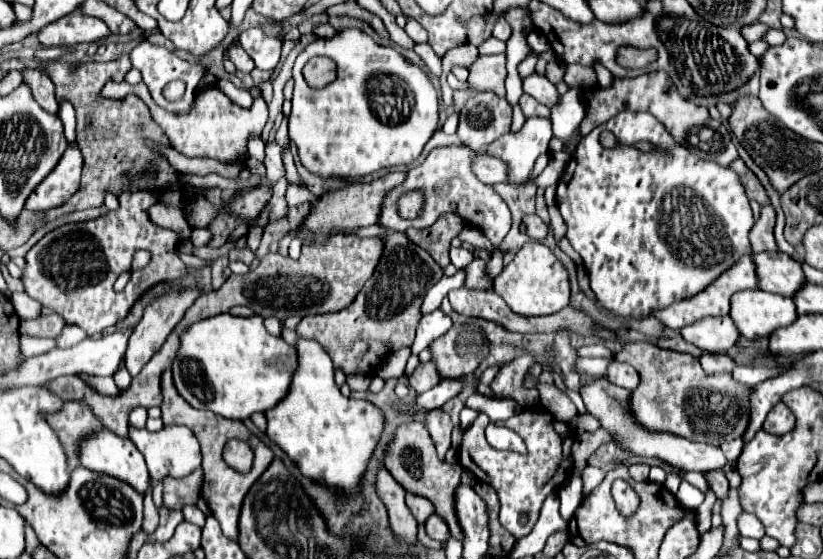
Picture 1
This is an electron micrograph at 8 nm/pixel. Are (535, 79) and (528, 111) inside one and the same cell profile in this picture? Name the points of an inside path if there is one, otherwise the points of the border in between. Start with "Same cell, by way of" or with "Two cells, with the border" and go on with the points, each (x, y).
Two cells, with the border (524, 94), (531, 95), (531, 97), (537, 99), (539, 103), (542, 103), (544, 106), (547, 106), (551, 109)

